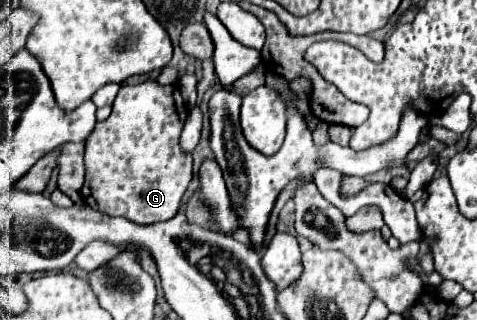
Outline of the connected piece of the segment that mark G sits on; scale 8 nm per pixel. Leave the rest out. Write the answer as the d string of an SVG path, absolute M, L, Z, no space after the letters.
M145 80L137 86L121 84L111 116L97 122L95 132L85 144L85 184L81 188L83 202L103 214L123 216L135 224L153 224L175 216L175 212L181 208L183 192L193 176L191 154L185 154L179 148L179 134L183 130L187 112L189 110L177 84L163 86L157 80Z

